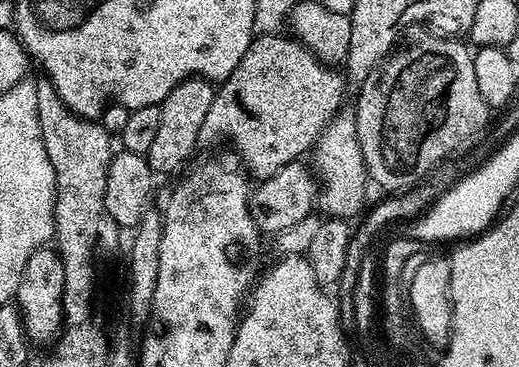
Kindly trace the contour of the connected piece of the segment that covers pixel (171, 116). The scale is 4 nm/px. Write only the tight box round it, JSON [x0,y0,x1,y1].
[147,78,216,173]

